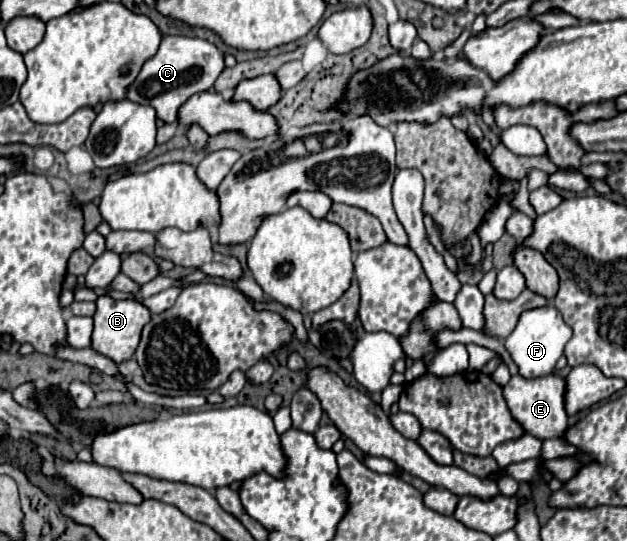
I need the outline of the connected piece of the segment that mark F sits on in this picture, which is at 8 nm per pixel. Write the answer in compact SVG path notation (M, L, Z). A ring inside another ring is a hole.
M547 304L541 308L525 310L519 316L515 330L505 340L505 348L511 354L523 378L539 378L539 376L547 376L555 372L555 364L563 356L563 348L569 340L571 340L571 328L565 324L557 308L553 304Z

